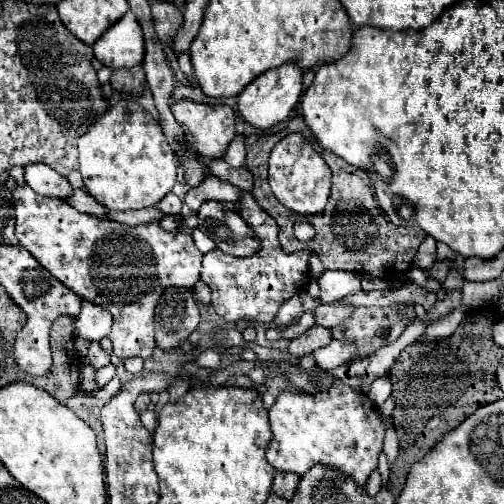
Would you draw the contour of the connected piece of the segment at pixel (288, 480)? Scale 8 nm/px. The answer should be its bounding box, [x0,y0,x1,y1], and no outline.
[272,471,300,499]

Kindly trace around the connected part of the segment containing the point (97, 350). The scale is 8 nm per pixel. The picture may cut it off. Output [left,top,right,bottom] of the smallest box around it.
[86,343,110,369]

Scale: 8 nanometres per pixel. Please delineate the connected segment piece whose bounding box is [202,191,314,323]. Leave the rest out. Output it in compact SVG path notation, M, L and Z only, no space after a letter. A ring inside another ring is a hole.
M242 191L238 199L238 211L254 235L260 239L260 251L252 257L232 257L218 247L204 255L202 281L212 289L212 307L220 317L234 323L238 319L256 319L260 323L272 323L278 303L300 293L308 283L308 259L312 251L284 253L276 239L276 221L258 205L250 191Z

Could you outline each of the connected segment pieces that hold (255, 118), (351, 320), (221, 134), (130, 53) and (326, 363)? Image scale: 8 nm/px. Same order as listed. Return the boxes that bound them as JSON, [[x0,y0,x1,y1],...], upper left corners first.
[[238,63,302,129],[332,307,408,359],[172,99,236,157],[94,11,144,67],[314,341,356,371]]

